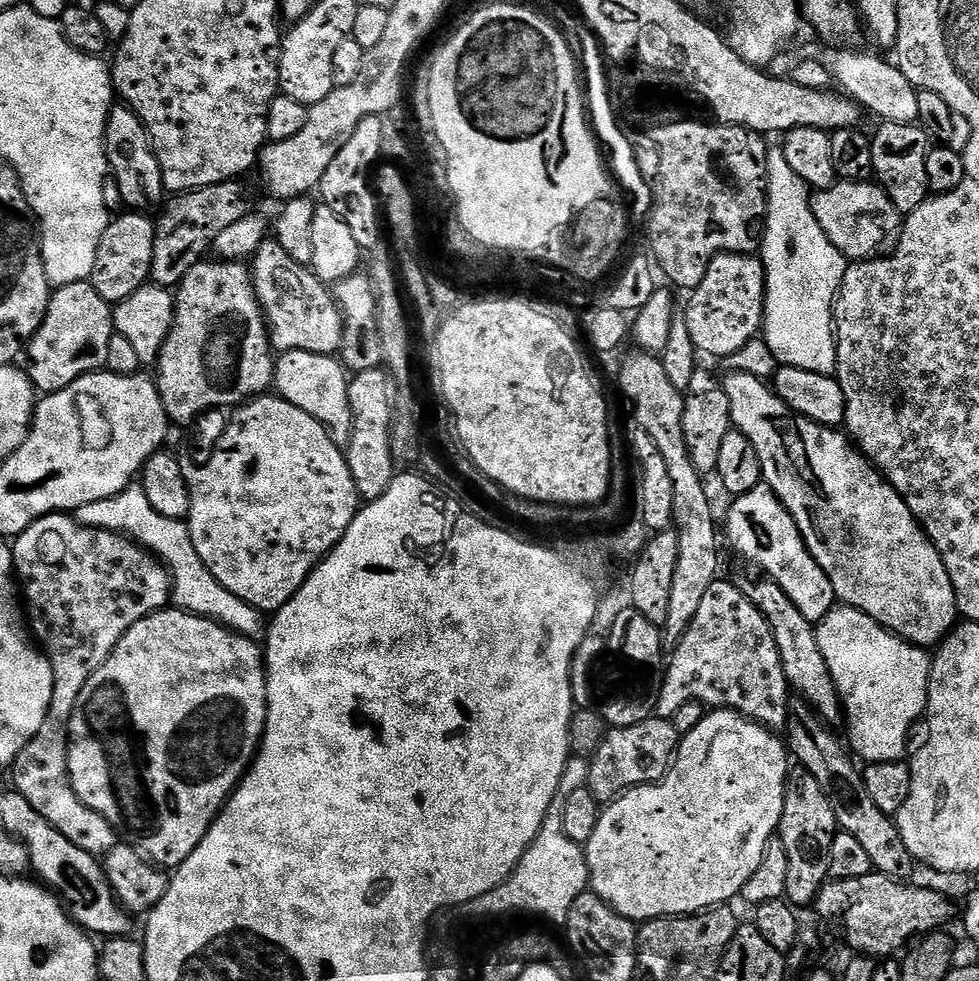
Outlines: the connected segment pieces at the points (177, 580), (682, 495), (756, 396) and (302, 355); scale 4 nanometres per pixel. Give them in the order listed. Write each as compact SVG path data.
M133 482L110 498L102 498L98 502L86 502L86 506L76 509L74 519L88 528L101 528L107 532L119 532L130 540L135 540L141 548L147 548L172 577L171 603L183 612L193 612L195 616L204 616L208 620L216 620L222 627L231 632L239 632L242 636L259 637L265 631L266 624L261 613L251 608L242 598L230 594L206 570L202 558L198 558L198 550L194 550L192 536L184 520L166 518L158 514L154 506L150 506L150 498L146 498L146 490L139 482Z
M632 350L620 368L620 388L624 391L625 398L632 403L633 410L636 411L635 423L642 430L646 430L646 434L650 434L650 438L654 438L654 446L658 446L658 454L662 454L662 459L666 462L666 471L670 474L670 482L674 482L672 522L676 537L678 537L678 562L674 566L674 578L670 581L670 607L666 613L666 622L662 625L663 645L671 650L684 636L690 622L694 622L694 614L698 614L706 590L710 590L710 586L721 575L720 544L722 548L722 540L718 535L718 520L716 524L716 516L712 513L712 504L708 501L708 492L704 489L703 482L700 481L703 480L702 474L694 466L694 462L690 458L690 450L686 450L686 434L682 434L684 393L679 392L673 386L670 378L666 378L666 366L662 366L659 355Z
M732 372L723 377L722 383L726 398L730 398L735 431L746 434L746 438L754 442L762 466L763 483L769 484L794 518L810 554L830 578L837 601L866 613L871 620L878 621L909 644L939 645L958 623L954 586L938 550L916 523L904 499L872 467L868 457L853 447L843 431L796 415L769 385L767 388L758 377L748 372Z
M306 350L281 352L275 357L275 361L276 369L272 375L275 395L298 406L298 410L306 410L310 418L322 422L334 446L347 450L352 437L352 411L348 393L350 376L344 365L335 355L314 354Z

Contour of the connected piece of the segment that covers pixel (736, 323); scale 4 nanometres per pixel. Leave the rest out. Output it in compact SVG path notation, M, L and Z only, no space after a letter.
M723 252L715 256L710 262L710 266L706 270L706 278L702 278L702 282L698 287L691 289L688 300L688 309L683 309L682 319L686 322L686 330L690 330L690 338L694 338L694 346L697 353L708 356L732 356L735 352L740 352L752 339L761 335L764 327L764 295L766 294L766 270L764 269L764 261L759 255L749 254L746 252Z

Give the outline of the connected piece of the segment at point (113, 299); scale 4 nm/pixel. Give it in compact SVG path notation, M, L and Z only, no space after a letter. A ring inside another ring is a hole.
M135 210L129 211L128 216L120 216L109 223L102 234L102 242L98 242L98 254L94 258L94 270L90 282L106 303L113 306L121 304L134 290L149 283L152 275L152 259L154 258L154 234L156 225L147 215Z

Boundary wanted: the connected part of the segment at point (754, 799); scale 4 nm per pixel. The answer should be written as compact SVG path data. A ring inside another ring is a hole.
M729 708L709 711L694 730L682 736L680 747L676 749L676 758L671 761L667 776L654 784L639 784L637 788L629 788L622 796L617 796L601 811L598 826L594 826L594 838L586 845L588 858L588 883L591 891L598 894L615 912L622 914L633 922L657 920L660 916L691 916L693 912L703 912L709 908L727 905L743 893L746 882L750 882L750 874L758 870L762 862L762 854L766 854L766 846L777 835L784 809L784 784L788 781L790 771L790 753L785 741L780 740L775 731L757 724L740 712L731 712Z

